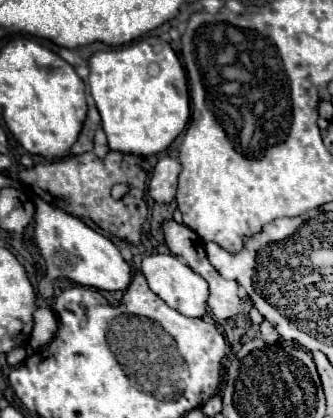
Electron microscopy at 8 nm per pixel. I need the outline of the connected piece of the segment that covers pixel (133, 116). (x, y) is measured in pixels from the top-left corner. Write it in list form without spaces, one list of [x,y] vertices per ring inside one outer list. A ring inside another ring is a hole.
[[[133,42],[115,50],[95,52],[89,58],[89,86],[101,114],[101,126],[111,150],[155,156],[163,152],[189,122],[187,78],[169,44],[159,54],[145,42]]]

